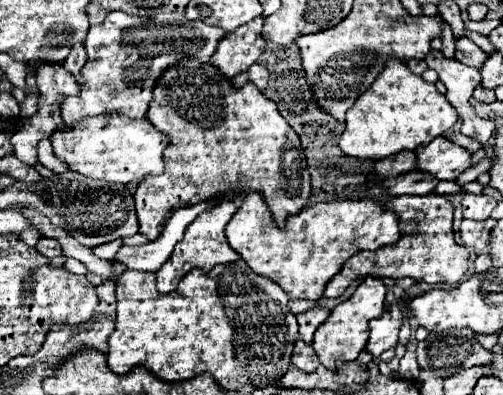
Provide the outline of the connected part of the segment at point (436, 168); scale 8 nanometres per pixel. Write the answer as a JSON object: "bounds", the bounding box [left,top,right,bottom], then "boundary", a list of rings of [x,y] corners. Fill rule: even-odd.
{"bounds":[416,137,470,181],"boundary":[[[436,137],[428,145],[416,149],[416,171],[428,173],[436,179],[456,181],[460,173],[470,167],[470,153],[446,137]]]}

